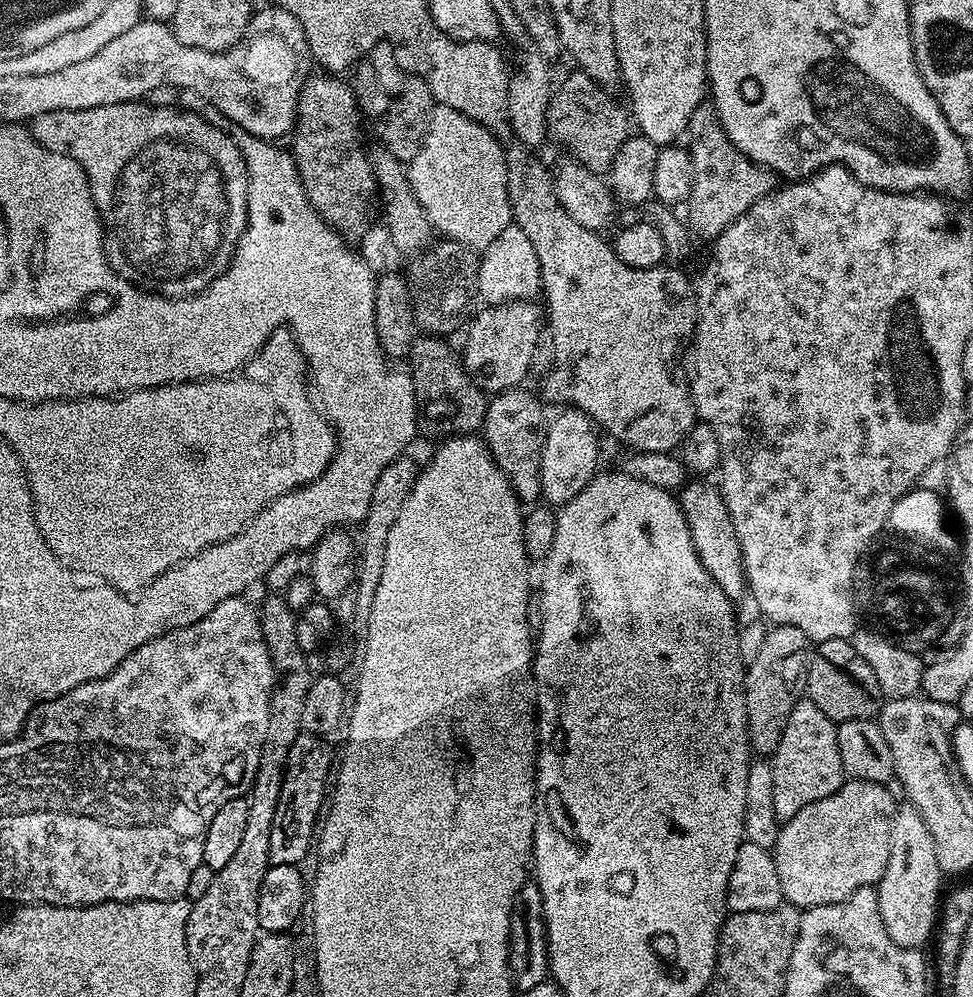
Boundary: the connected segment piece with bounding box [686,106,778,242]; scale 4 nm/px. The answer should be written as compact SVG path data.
M702 106L694 110L688 123L686 147L692 153L694 182L686 201L688 216L686 223L697 237L711 242L726 230L739 216L746 214L754 202L768 196L777 187L778 180L773 173L748 156L743 156L728 140L720 120L711 107Z

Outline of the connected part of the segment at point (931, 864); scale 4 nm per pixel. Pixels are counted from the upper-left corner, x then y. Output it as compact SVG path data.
M907 802L897 807L890 826L890 858L886 862L886 870L880 883L875 885L878 894L878 910L882 910L882 926L886 926L886 934L898 946L903 948L923 949L924 943L933 939L938 928L938 913L942 907L942 891L940 892L942 873L938 866L938 854L934 854L934 834L922 822L922 814L914 805Z

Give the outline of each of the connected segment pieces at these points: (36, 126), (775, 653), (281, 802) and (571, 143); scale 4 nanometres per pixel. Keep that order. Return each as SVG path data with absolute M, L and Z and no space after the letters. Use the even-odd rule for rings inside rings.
M148 102L111 104L90 110L54 110L35 116L30 122L30 131L46 150L59 156L69 156L82 166L88 179L88 188L92 191L92 201L100 215L100 227L104 229L104 257L121 281L143 288L145 292L154 292L157 296L195 296L206 286L210 286L210 282L218 279L232 263L236 243L248 222L248 172L244 168L244 158L240 154L237 141L234 142L226 133L219 132L214 125L207 124L202 117L195 116L192 112L179 112L176 108L159 108L156 104L144 103Z
M779 625L764 636L756 657L751 657L744 678L744 697L748 711L748 742L751 751L760 758L771 758L782 742L782 730L790 718L790 710L805 695L808 687L810 641L802 630Z
M302 730L298 738L294 738L294 746L290 746L290 754L282 778L282 794L278 794L278 806L274 810L274 826L270 826L269 865L294 864L300 866L307 858L308 851L311 848L313 851L314 837L318 832L318 821L321 819L322 809L326 804L330 777L334 772L332 748L328 743L327 739L311 736L310 733Z
M572 70L551 93L548 108L547 135L565 148L571 159L577 160L586 170L607 173L611 169L618 150L630 135L630 116L607 96L605 89L584 72Z

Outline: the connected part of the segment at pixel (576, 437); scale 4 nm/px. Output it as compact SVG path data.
M560 410L553 420L551 417L547 421L540 459L540 494L549 505L570 502L597 475L600 448L596 445L595 431L592 419L579 410Z

